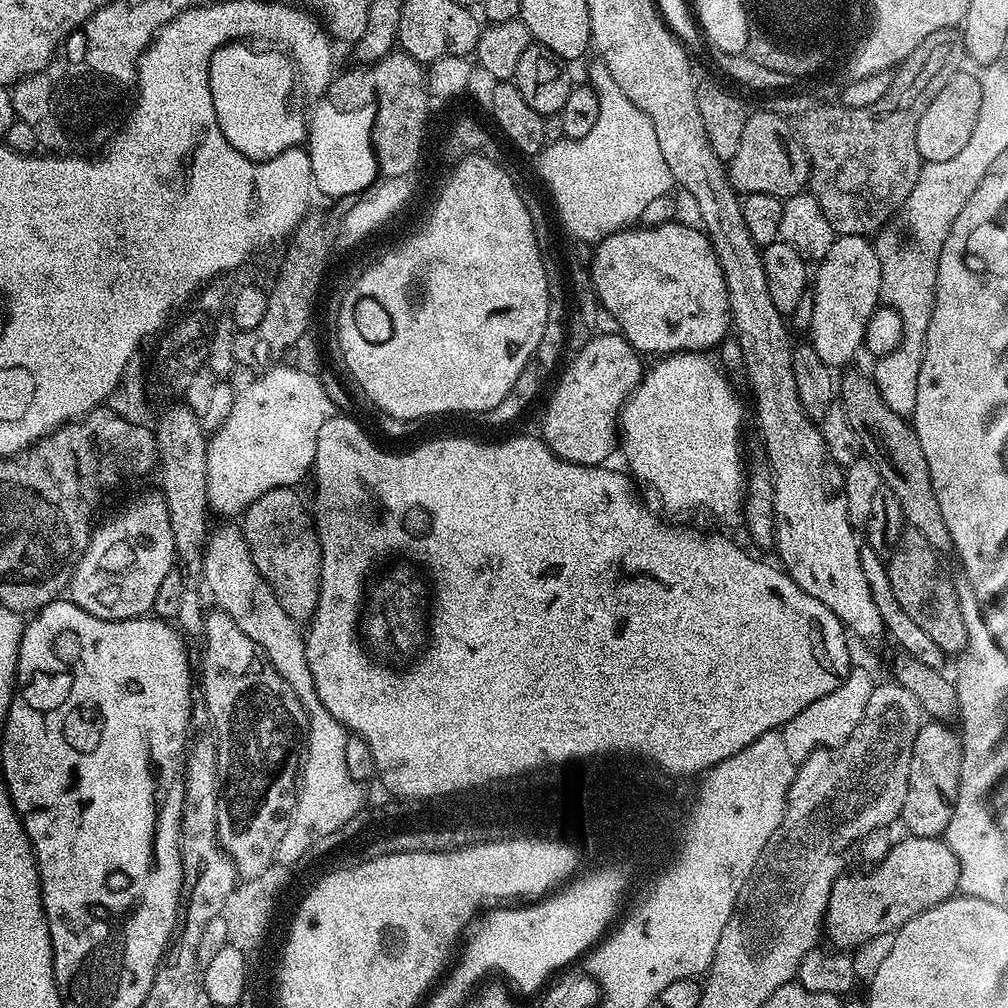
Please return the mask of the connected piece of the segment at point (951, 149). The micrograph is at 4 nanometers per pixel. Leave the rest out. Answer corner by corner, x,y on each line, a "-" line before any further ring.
958,70
934,94
934,98
926,106
922,118
918,122
916,141
918,154
924,164
946,162
946,158
954,158
970,142
970,134
974,134
974,125
978,123
978,110
982,106
982,86
977,73

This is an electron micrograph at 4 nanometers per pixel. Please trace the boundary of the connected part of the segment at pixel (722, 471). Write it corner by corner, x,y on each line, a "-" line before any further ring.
673,352
665,355
656,365
649,367
645,371
639,386
632,391
628,397
628,402
624,406
624,411
620,413
618,421
618,432
622,437
622,452
624,448
624,460
628,463
627,471
631,479
637,485
645,484
648,488
656,491
656,496
660,499
660,504
672,516
684,516
687,512
709,512
716,520
721,520
724,524
732,524
739,521
744,507
744,485
746,483
746,464
740,461
740,423
744,420
744,408
740,405
740,400
736,397
736,392
732,389
730,381
724,377
724,372
711,360
711,355
704,352

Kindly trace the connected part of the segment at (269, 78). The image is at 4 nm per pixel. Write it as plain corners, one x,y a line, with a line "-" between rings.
226,42
212,52
208,62
210,98
214,102
216,117
220,119
220,127
228,141
247,159
267,162
273,156
281,156
283,152
303,145
306,140
305,123
300,123
288,102
296,72
292,69
291,62
278,52
263,52
260,48
236,43

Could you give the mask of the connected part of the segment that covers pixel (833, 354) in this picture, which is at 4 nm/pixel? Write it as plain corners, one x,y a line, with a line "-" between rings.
840,236
830,250
830,254
819,261
814,272
814,283
810,288
810,304
812,300
812,321
808,328
812,331
810,343
818,358
826,362
826,366
839,370
856,351
862,348
867,334
868,320
878,307
880,294
880,259
875,247
862,236

